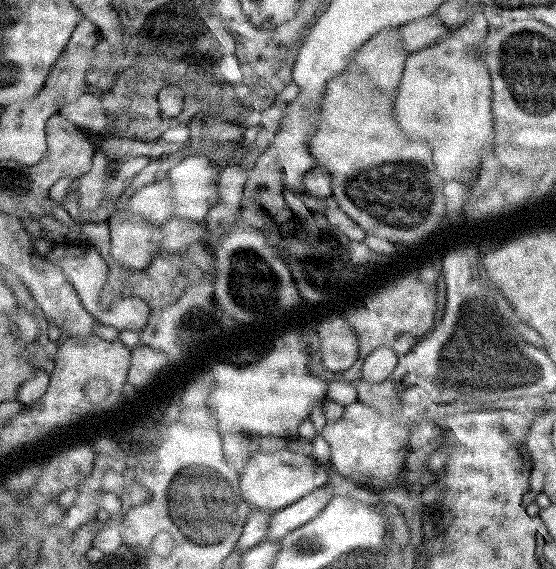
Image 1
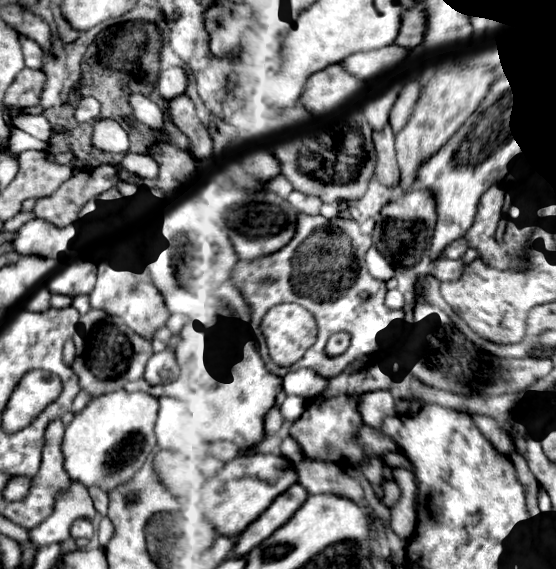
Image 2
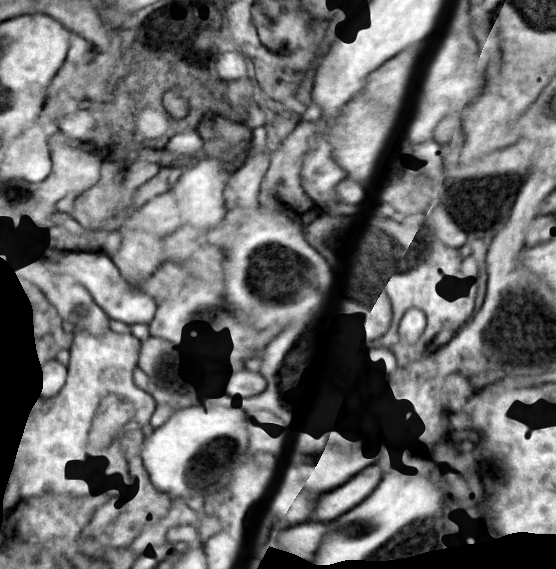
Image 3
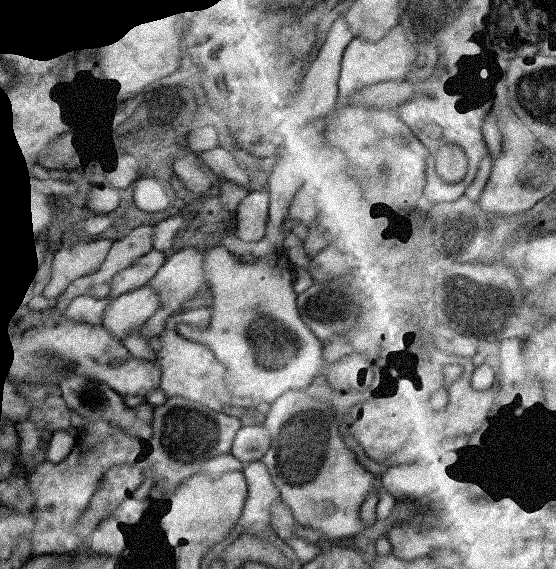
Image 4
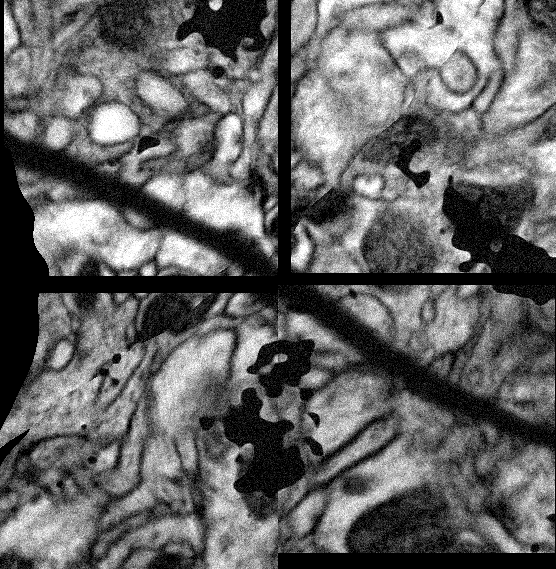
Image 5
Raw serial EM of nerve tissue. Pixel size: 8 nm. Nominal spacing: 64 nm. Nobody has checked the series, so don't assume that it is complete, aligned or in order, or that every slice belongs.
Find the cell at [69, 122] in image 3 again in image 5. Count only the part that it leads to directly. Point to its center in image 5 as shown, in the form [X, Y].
[25, 128]

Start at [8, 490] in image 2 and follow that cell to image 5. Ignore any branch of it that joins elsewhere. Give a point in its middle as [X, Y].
[104, 457]

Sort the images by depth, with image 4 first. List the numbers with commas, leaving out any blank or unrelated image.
4, 5, 2, 3, 1

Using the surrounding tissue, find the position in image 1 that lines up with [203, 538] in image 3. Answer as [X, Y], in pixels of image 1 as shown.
[124, 508]

